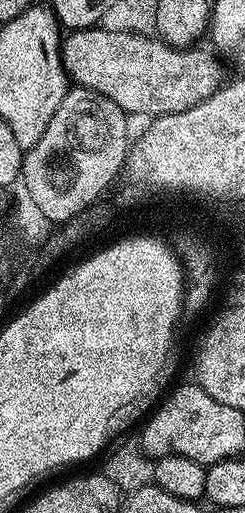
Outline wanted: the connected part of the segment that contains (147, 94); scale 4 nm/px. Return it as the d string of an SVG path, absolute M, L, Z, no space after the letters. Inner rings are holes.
M102 26L68 31L61 40L63 69L67 71L72 85L88 88L109 98L109 102L117 102L117 106L121 106L121 110L132 117L154 118L165 114L177 114L181 110L189 110L205 98L212 96L224 83L225 77L219 73L219 64L209 53L172 48L171 45L163 43L158 38L150 40L151 38L147 34L118 33Z

